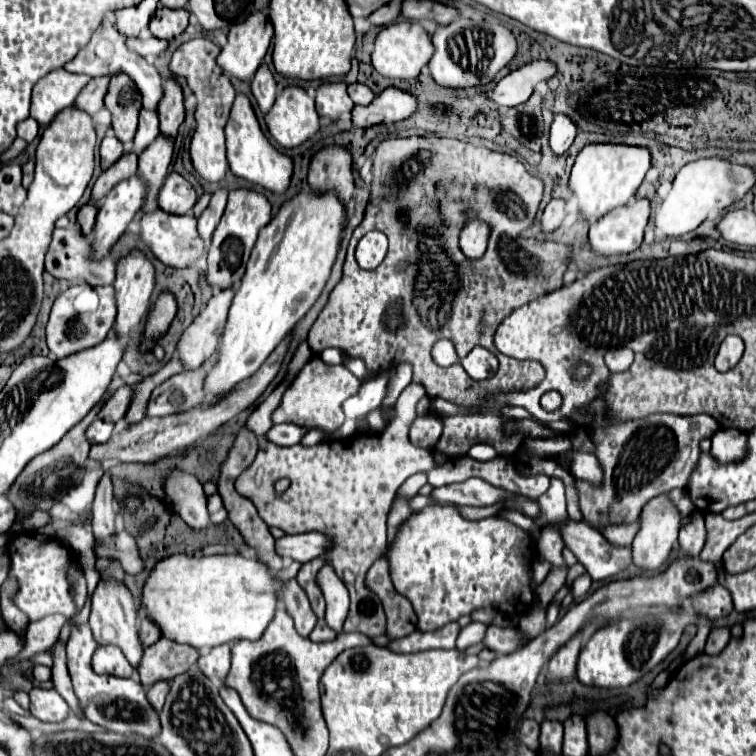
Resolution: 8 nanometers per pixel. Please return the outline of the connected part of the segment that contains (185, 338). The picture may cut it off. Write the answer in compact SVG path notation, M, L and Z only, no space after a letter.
M226 289L214 295L192 321L192 325L182 333L176 347L176 357L182 361L184 371L198 369L216 353L218 337L224 329L232 297L234 289Z

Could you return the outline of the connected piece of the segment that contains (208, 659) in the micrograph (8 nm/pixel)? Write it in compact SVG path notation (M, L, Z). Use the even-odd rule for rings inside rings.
M218 645L208 655L202 655L198 667L206 677L224 681L230 669L230 645Z

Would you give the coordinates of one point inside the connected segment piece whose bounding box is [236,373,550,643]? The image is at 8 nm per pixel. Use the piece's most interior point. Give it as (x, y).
(345, 488)

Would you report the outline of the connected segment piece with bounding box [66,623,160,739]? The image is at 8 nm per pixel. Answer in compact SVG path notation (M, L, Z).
M88 623L72 627L70 639L66 643L66 663L68 663L70 677L72 677L74 693L80 699L86 719L90 719L92 723L106 727L108 731L114 731L114 733L138 733L142 737L154 739L156 733L160 733L160 713L156 709L152 709L152 705L148 703L144 685L136 677L122 679L122 677L94 673L90 659L92 659L96 647L98 647L98 643L92 637Z

